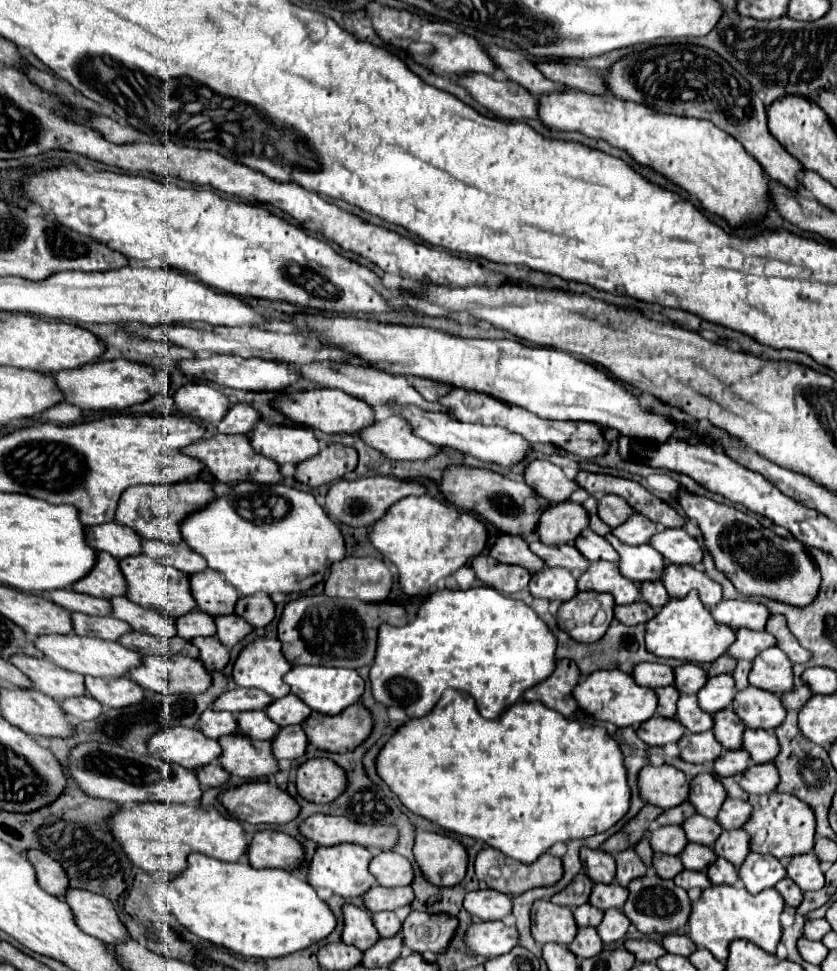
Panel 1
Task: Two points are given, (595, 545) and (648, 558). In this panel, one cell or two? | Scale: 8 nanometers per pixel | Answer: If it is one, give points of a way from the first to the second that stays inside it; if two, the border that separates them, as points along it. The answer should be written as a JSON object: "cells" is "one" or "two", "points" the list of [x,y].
{"cells":"two","points":[[605,537],[607,542],[615,549],[616,555],[619,555],[618,563]]}

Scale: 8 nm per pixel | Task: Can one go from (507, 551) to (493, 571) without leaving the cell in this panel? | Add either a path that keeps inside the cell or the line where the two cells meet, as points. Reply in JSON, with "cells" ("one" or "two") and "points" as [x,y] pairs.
{"cells":"two","points":[[488,553],[496,561],[522,566],[532,573]]}

